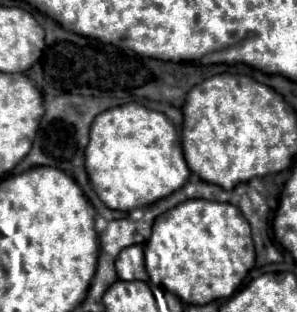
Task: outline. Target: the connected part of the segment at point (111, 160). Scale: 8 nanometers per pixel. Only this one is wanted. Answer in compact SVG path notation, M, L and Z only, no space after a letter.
M124 104L98 114L90 128L90 142L86 148L86 172L98 198L112 210L128 212L166 198L182 188L190 176L190 170L186 162L182 162L182 146L178 146L178 142L180 138L176 128L160 112L146 110L136 104Z

